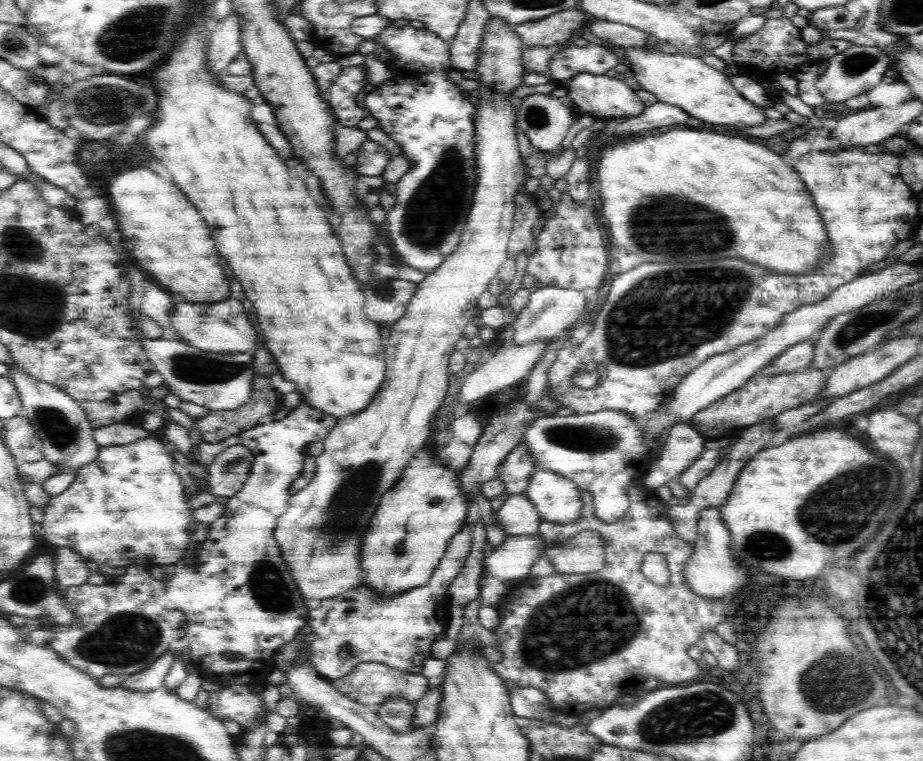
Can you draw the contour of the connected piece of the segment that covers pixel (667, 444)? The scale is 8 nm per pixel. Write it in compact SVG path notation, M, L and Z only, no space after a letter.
M678 422L668 430L659 454L650 461L648 472L642 482L648 489L656 490L669 480L686 472L704 452L707 439L697 433L691 423Z

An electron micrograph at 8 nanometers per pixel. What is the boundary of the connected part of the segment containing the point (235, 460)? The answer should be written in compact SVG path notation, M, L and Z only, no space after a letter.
M241 444L230 446L217 454L213 463L207 466L207 482L211 490L210 492L215 496L226 496L228 498L236 496L242 490L242 486L244 486L244 482L246 482L248 474L250 474L253 460L254 455L252 451Z

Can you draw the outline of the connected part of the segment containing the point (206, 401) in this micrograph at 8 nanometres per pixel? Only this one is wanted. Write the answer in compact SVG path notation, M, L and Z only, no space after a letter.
M161 336L144 340L143 346L156 371L164 378L164 386L181 401L209 411L222 411L241 408L250 400L252 381L256 376L253 354L250 352L208 352L180 340L168 340Z

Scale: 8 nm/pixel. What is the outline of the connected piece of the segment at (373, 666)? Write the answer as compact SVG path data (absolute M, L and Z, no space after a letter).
M376 662L358 664L356 668L353 668L352 672L348 672L348 674L342 676L342 678L330 680L330 683L332 683L332 687L340 691L344 696L360 704L369 705L374 708L379 706L386 699L397 696L415 702L420 700L426 692L428 692L428 689L431 688L431 684L426 676L422 676L421 674L408 674L389 667L386 664Z

